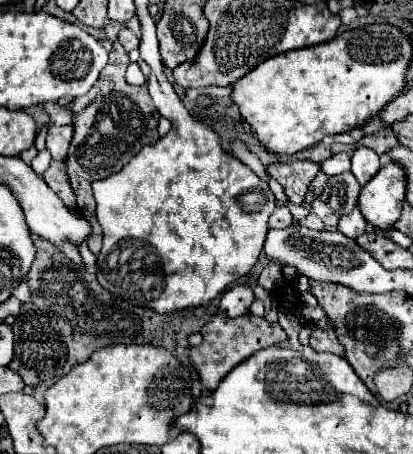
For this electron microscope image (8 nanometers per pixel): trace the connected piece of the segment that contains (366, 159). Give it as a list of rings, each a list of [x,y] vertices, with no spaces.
[[[359,146],[353,156],[351,156],[351,172],[353,176],[357,178],[357,182],[361,186],[365,186],[381,168],[381,162],[379,162],[379,154],[371,148],[365,148],[365,146]]]

